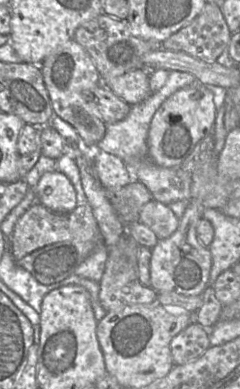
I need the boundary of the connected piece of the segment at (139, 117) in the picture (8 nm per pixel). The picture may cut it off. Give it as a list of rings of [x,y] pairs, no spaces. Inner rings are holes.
[[[166,95],[162,101],[146,102],[132,106],[127,117],[119,122],[107,125],[103,138],[94,146],[96,149],[116,155],[122,159],[137,181],[144,184],[152,194],[154,201],[170,204],[175,201],[188,200],[191,197],[191,175],[179,166],[161,167],[149,159],[147,137],[151,120],[159,107],[170,97]]]

